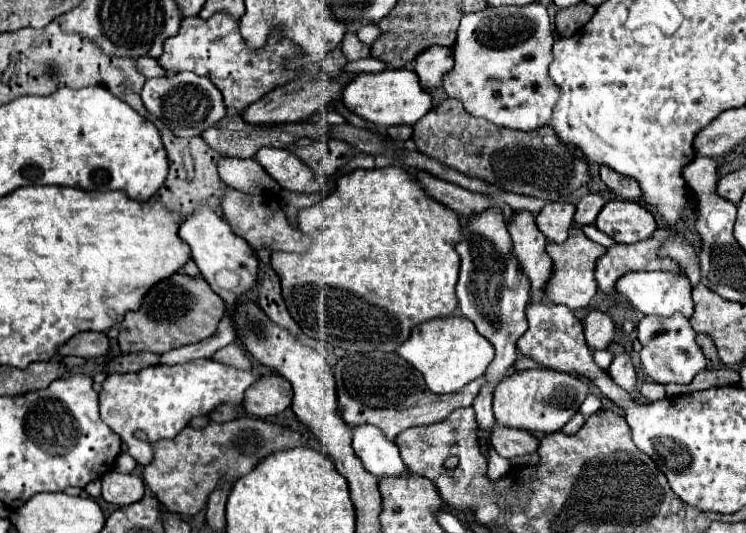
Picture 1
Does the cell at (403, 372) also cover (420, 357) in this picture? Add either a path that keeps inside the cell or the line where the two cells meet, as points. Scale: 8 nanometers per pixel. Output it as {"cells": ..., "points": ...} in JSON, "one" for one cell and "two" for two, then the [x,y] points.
{"cells":"two","points":[[396,352],[422,374],[426,381],[426,386],[434,394],[456,393],[470,382],[476,381],[476,378],[485,375]]}

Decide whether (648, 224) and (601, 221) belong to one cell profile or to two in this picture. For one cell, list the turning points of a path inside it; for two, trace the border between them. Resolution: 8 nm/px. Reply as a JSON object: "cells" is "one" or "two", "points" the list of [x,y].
{"cells":"one","points":[[622,216],[601,218]]}

